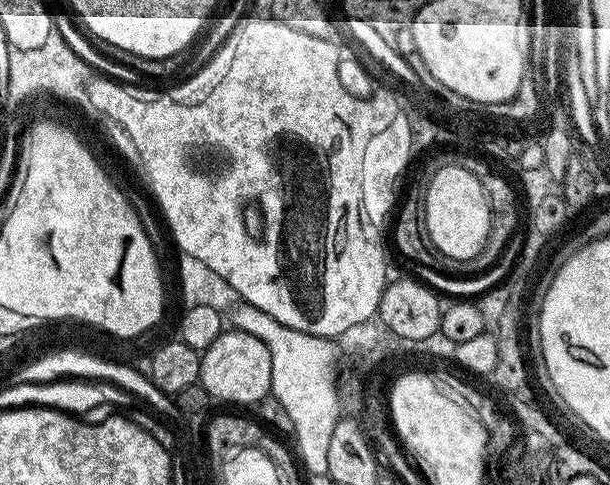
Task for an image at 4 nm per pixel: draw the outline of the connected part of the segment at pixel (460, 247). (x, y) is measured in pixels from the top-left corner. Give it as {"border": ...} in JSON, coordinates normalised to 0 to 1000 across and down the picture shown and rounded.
{"border":[[[754,342],[725,344],[705,359],[705,377],[695,390],[698,421],[698,468],[708,487],[708,503],[728,520],[728,528],[746,532],[752,544],[769,542],[793,511],[797,489],[803,476],[803,414],[789,384],[787,367]]]}

